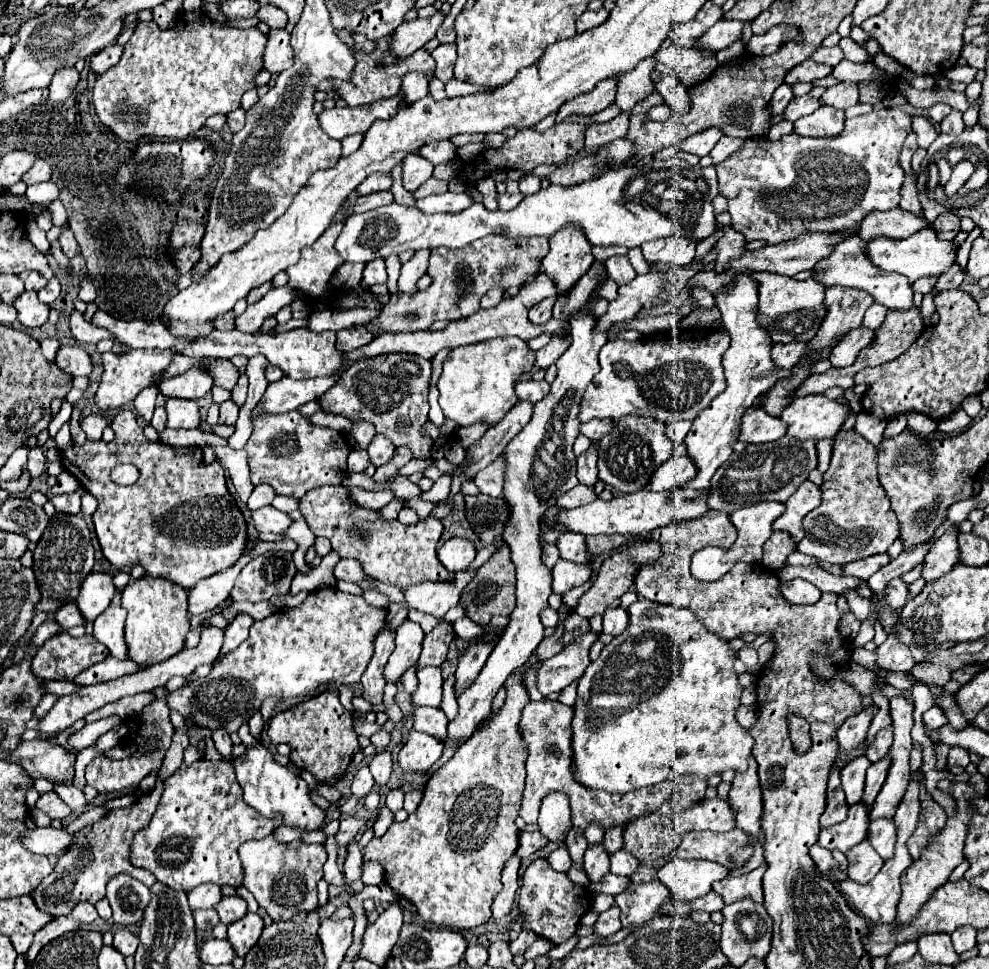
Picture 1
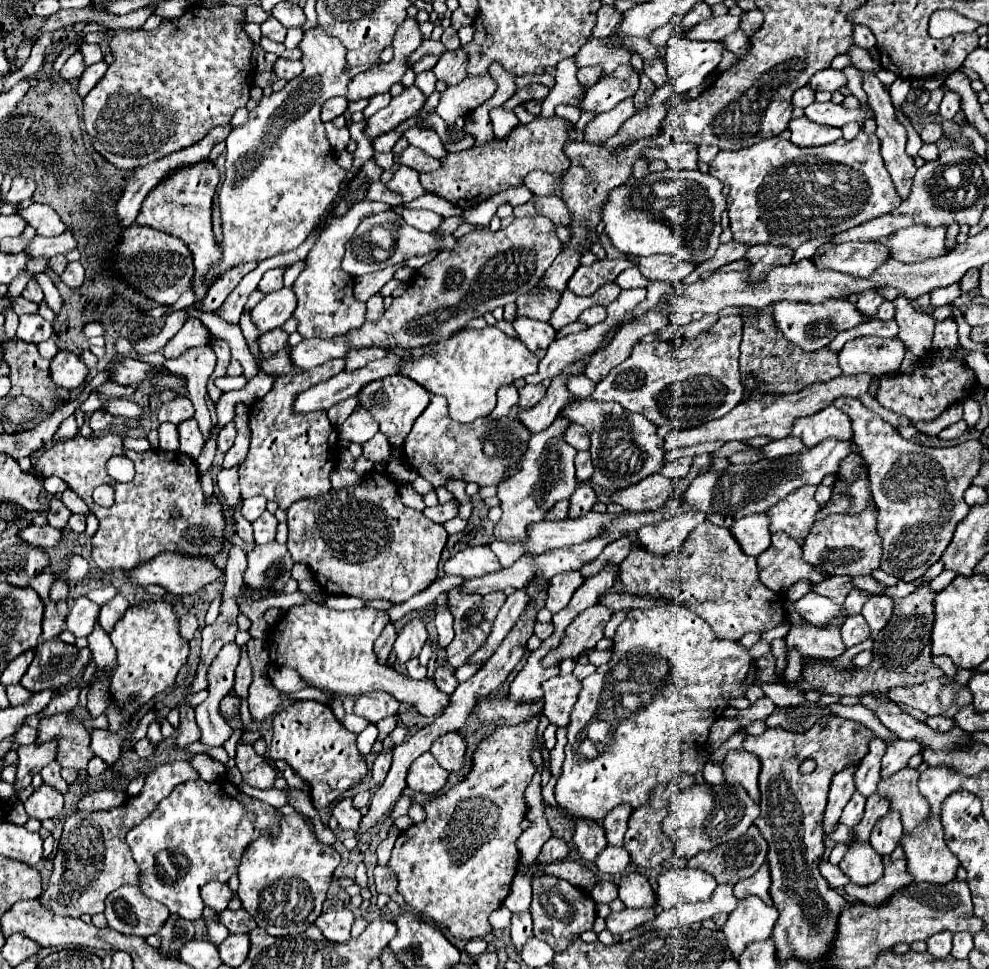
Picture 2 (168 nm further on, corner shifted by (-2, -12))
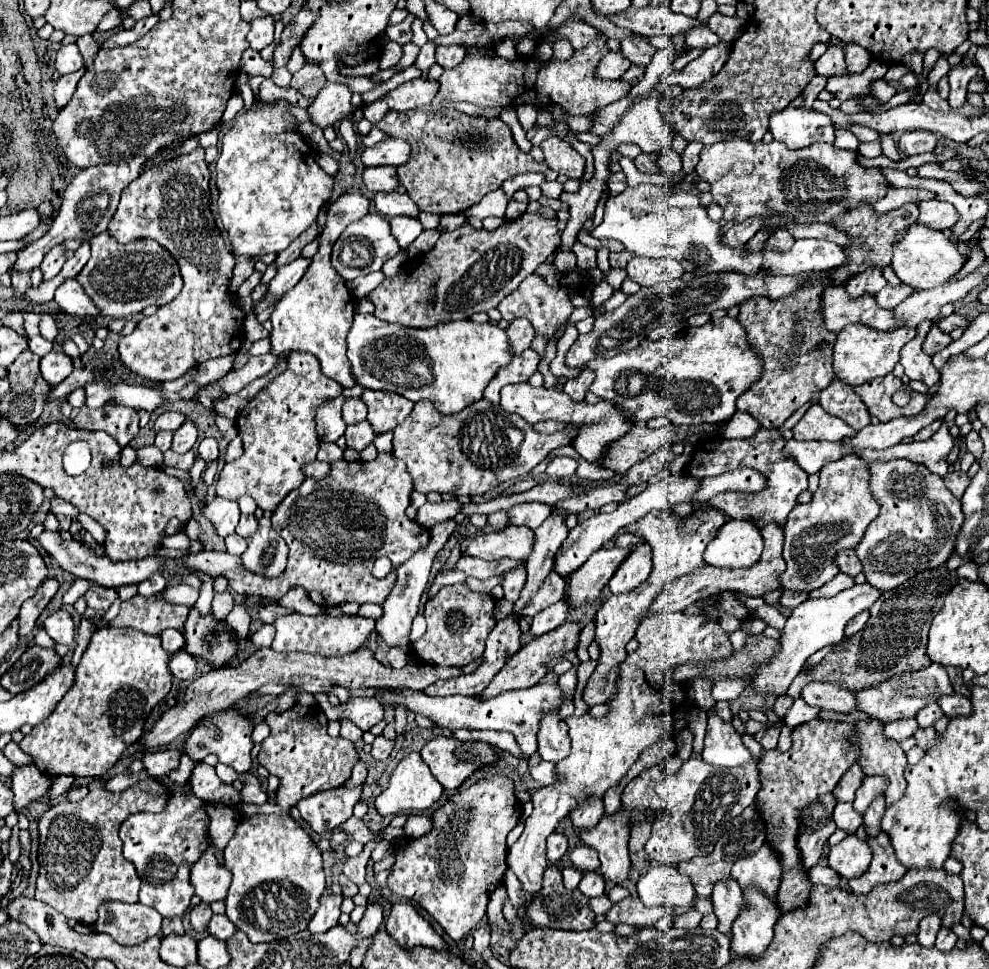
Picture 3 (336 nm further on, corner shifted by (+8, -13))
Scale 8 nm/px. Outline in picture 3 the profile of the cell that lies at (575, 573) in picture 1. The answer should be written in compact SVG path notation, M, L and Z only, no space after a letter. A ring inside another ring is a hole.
M551 571L547 575L547 581L543 581L537 593L529 599L529 605L521 611L521 617L533 617L541 609L549 607L553 601L559 601L563 595L565 595L565 581L561 575Z

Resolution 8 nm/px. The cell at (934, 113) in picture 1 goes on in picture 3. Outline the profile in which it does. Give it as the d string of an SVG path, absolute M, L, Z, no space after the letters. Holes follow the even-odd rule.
M909 131L899 137L899 151L909 157L909 155L919 155L919 153L931 153L935 149L935 135L929 131Z

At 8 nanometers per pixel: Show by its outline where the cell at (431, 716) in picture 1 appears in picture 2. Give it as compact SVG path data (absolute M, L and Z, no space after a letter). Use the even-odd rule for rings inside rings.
M447 732L431 744L431 754L445 770L459 770L463 764L465 740L457 732Z

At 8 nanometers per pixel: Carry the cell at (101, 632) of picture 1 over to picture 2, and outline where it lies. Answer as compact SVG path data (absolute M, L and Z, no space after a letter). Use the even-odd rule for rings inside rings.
M117 594L117 596L115 596L111 602L107 602L105 606L101 606L101 612L99 612L99 624L101 624L101 628L111 634L111 628L113 628L115 622L125 614L127 606L129 606L129 602L127 602L121 594Z

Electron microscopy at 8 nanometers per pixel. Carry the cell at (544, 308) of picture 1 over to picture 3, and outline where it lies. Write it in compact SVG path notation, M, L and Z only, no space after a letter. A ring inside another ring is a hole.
M515 319L507 327L507 335L509 335L509 351L521 353L531 345L531 341L535 337L535 331L533 331L533 327L527 319Z

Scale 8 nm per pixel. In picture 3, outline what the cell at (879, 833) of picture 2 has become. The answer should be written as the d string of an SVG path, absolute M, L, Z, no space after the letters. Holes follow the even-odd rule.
M875 797L875 801L869 805L869 809L863 813L863 825L867 829L869 837L875 837L881 831L881 817L885 811L885 797Z

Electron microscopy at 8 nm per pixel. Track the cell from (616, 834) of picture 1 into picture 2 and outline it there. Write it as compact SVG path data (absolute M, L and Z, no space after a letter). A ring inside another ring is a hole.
M621 804L603 818L605 838L607 838L609 846L623 846L623 836L627 832L627 820L629 820L631 812L633 812L633 808L629 804Z

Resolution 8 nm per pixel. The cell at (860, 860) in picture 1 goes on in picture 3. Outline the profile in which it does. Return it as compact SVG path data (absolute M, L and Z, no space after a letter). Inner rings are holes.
M847 835L841 843L829 849L829 867L845 879L861 877L871 863L871 849L867 841Z

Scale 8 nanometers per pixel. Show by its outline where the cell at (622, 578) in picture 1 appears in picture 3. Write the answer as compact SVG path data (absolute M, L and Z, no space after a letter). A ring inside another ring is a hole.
M567 621L567 623L559 625L557 629L545 633L545 635L541 635L541 637L535 637L531 643L527 643L525 647L521 647L521 649L503 665L503 669L493 677L493 681L483 689L483 693L481 693L479 697L495 697L495 695L499 695L499 693L503 693L503 691L523 689L523 687L533 687L533 685L537 685L537 683L541 681L541 677L549 671L547 665L549 665L553 659L565 655L565 653L571 651L571 649L577 649L579 633L581 633L581 625Z

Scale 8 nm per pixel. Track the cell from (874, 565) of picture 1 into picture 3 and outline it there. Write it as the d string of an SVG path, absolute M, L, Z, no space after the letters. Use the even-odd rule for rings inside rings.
M783 591L779 597L779 605L781 607L789 607L795 609L797 605L801 605L807 599L807 593L793 593L793 591Z

